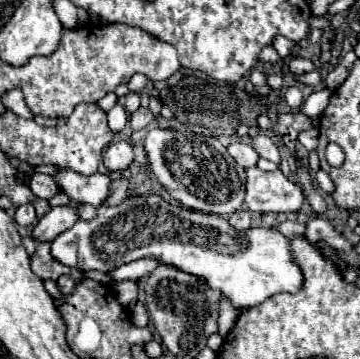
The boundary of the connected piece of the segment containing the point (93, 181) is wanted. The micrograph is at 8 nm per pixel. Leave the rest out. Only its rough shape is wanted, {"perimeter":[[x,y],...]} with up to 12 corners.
{"perimeter":[[63,169],[55,181],[75,203],[99,207],[109,197],[107,173]]}

